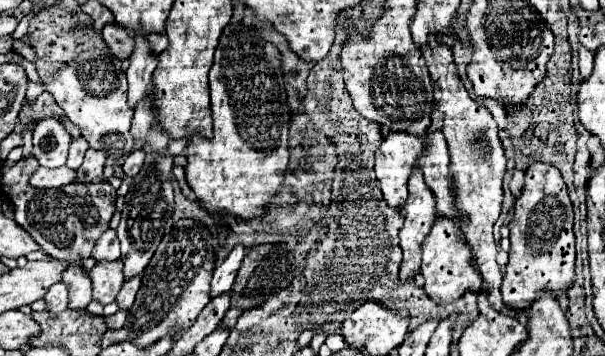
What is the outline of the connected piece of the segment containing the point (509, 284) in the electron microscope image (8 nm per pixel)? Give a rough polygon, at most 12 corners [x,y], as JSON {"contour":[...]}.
{"contour":[[532,163],[508,225],[506,307],[574,285],[574,211],[560,171]]}

